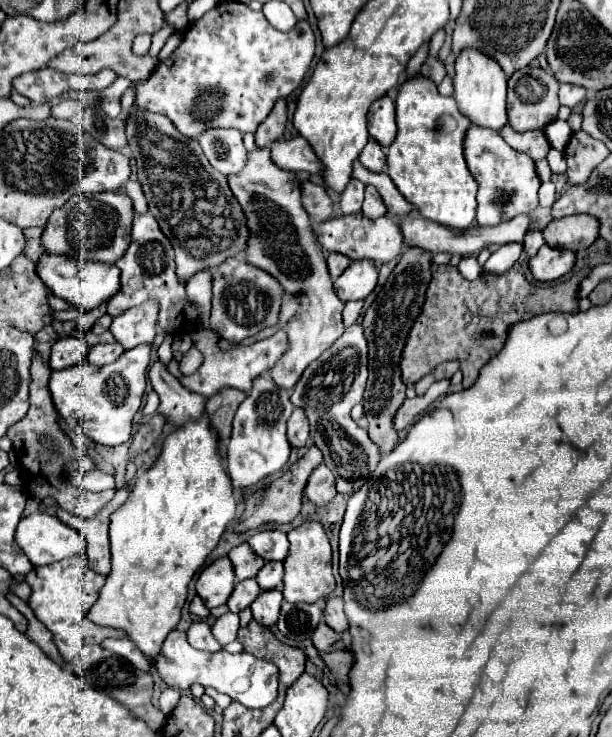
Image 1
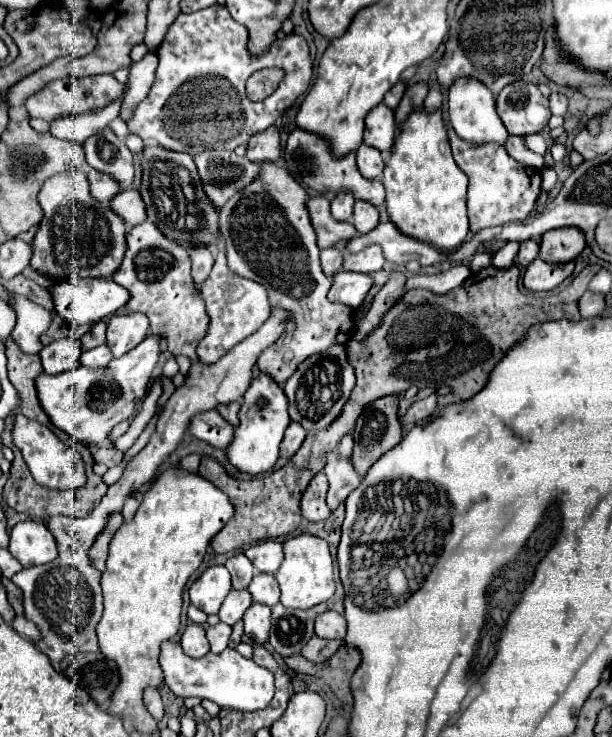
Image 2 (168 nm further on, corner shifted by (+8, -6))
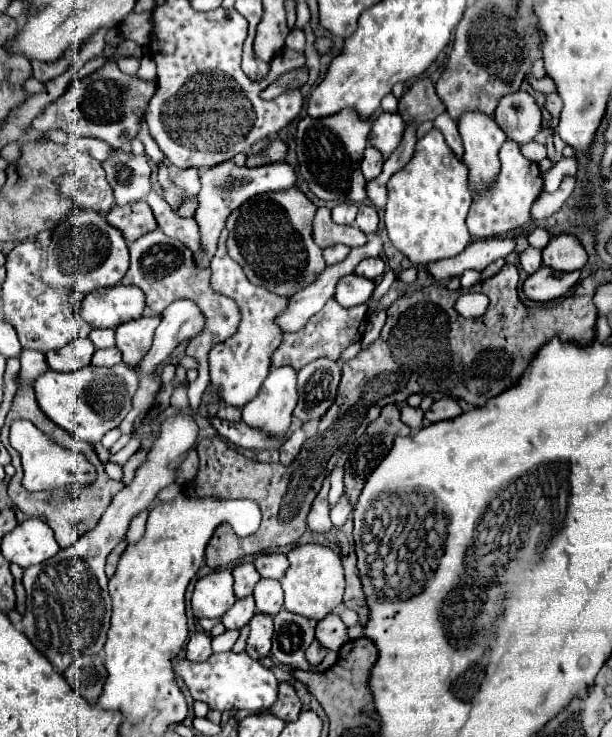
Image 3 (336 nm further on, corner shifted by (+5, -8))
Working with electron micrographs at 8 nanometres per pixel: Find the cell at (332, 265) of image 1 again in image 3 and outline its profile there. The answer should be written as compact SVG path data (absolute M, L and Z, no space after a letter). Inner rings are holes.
M333 245L333 247L327 247L323 251L323 255L325 255L327 265L335 265L335 263L341 263L349 255L349 251L351 251L351 247L347 247L347 245Z

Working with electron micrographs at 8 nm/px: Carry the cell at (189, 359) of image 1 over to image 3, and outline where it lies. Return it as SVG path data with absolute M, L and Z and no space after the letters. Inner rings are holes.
M177 387L171 395L171 407L177 409L177 411L185 411L189 407L189 401L187 401L187 387Z

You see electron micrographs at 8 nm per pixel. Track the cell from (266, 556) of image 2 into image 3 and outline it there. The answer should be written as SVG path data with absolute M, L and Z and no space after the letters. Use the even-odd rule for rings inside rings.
M275 553L275 555L259 555L255 559L255 569L261 577L265 579L281 579L289 567L289 561L285 555Z

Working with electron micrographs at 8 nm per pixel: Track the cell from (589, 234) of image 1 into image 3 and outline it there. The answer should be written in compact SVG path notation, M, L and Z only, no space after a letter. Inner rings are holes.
M561 233L543 249L543 263L555 271L577 271L587 263L587 253L575 235Z

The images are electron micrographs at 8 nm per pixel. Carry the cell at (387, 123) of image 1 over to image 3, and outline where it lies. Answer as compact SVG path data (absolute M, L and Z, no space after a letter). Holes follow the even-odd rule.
M379 113L371 125L369 145L389 155L399 147L403 131L405 131L405 125L399 113Z

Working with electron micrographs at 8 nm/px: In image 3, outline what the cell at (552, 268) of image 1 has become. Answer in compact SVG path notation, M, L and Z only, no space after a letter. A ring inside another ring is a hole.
M541 265L539 271L529 275L523 283L523 293L533 301L551 301L565 295L579 279L579 271L559 273Z

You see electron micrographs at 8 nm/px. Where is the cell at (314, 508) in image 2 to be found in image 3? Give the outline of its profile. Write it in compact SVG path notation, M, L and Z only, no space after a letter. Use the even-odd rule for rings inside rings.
M329 479L323 481L323 487L319 491L319 495L313 501L313 507L309 511L307 517L307 525L311 531L315 533L327 533L333 525L329 519L329 507L327 507L327 493L329 493Z

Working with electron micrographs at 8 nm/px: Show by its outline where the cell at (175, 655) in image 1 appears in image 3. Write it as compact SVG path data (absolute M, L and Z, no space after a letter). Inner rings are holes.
M227 651L227 653L211 655L203 663L177 661L175 673L183 677L193 699L205 701L211 709L217 709L217 711L247 709L251 713L259 713L259 711L267 711L277 701L279 681L275 679L273 671L263 667L259 661L251 659L245 651L243 653Z

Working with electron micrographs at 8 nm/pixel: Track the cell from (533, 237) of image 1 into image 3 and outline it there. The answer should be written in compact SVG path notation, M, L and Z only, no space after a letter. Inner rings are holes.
M527 247L521 255L521 267L531 275L535 273L539 267L541 267L541 249L535 249L535 247Z

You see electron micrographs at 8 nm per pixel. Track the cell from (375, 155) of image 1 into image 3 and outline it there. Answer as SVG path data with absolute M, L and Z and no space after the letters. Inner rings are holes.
M367 147L365 149L365 157L361 161L361 173L365 175L365 179L373 179L381 173L383 169L383 161L385 161L385 155L379 153L375 147Z

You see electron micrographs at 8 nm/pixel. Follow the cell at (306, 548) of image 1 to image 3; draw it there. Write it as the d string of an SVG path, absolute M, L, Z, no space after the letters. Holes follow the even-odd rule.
M307 543L291 549L287 553L287 559L289 559L289 569L281 581L281 587L285 591L285 609L297 615L321 621L343 599L345 577L343 577L341 557L325 545Z

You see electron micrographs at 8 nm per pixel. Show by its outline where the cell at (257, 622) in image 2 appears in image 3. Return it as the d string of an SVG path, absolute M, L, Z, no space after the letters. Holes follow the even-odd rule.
M255 613L255 617L249 623L251 633L247 639L247 655L255 661L269 655L271 649L271 637L273 637L273 619L263 613Z

